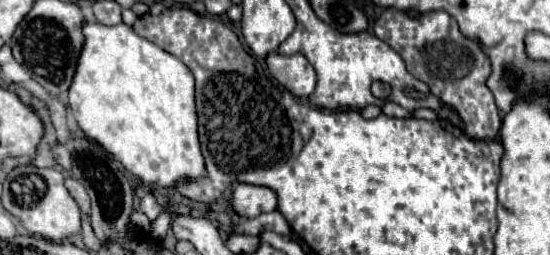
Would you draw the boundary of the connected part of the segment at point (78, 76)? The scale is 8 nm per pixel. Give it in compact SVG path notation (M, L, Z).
M84 21L82 33L84 45L72 85L68 89L68 103L80 129L98 141L130 173L140 177L144 185L174 187L178 177L204 175L204 159L200 155L200 143L196 135L198 119L194 105L194 77L190 69L178 57L136 35L132 27L124 23L108 27L98 21Z

